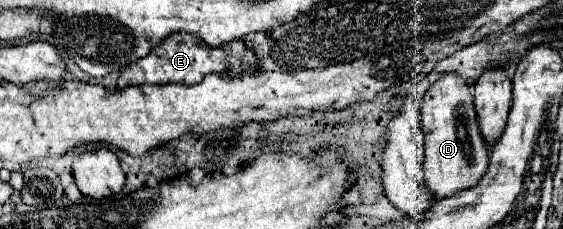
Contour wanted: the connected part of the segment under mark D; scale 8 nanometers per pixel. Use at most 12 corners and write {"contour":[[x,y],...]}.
{"contour":[[441,72],[423,96],[437,200],[477,186],[489,148],[473,90]]}

